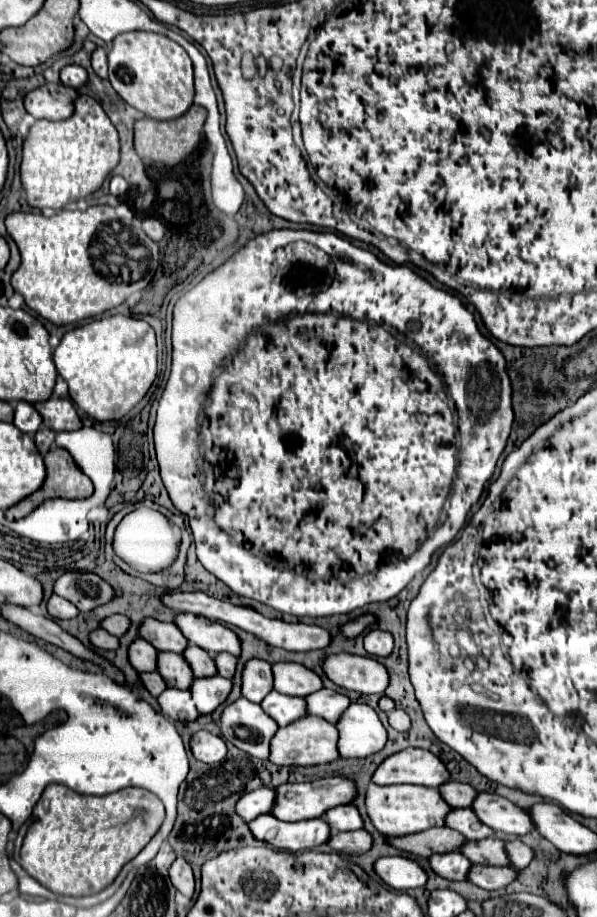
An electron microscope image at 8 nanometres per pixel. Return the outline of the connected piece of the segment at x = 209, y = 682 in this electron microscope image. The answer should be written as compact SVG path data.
M222 676L212 678L196 678L190 686L190 694L194 696L196 708L200 714L210 714L216 710L218 704L222 704L232 690L232 680Z

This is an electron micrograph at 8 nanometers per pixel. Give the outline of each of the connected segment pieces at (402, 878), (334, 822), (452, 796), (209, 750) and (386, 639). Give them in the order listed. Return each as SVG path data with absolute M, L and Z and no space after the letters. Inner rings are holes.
M384 856L374 862L374 872L394 890L412 890L426 884L426 872L410 858Z
M344 804L340 808L330 808L322 816L332 832L346 832L346 830L360 830L362 828L362 818L358 810L352 804Z
M448 780L448 784L438 788L438 792L452 808L468 808L476 796L476 790L472 786L454 780Z
M200 730L190 738L190 750L196 760L206 762L206 764L216 764L216 762L224 760L224 756L226 756L224 740L206 730Z
M370 630L364 636L364 648L370 656L388 656L394 648L392 634L384 630Z

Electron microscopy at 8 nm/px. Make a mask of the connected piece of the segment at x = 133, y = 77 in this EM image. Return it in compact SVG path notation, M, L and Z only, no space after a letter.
M124 32L114 38L108 50L108 80L132 108L156 120L182 116L194 96L192 60L186 50L174 40L154 32Z

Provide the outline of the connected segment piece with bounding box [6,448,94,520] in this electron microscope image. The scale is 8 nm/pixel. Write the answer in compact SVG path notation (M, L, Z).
M62 448L50 450L44 456L44 464L46 464L46 480L42 488L26 496L26 500L20 500L18 504L10 506L6 510L6 520L18 520L30 514L36 506L40 506L48 498L56 498L56 496L88 498L94 492L92 480L78 468L78 464L74 462L68 450Z

